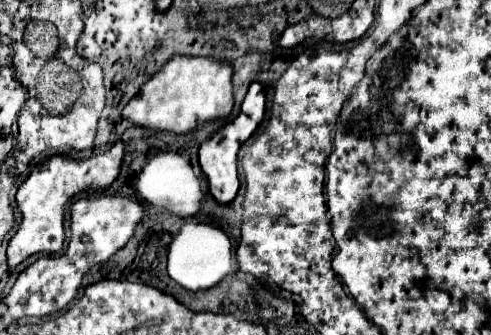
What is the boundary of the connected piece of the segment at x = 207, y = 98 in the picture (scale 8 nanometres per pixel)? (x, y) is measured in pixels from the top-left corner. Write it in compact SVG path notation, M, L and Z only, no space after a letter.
M175 56L171 62L165 64L149 82L145 82L139 94L129 102L123 110L123 118L129 120L133 126L157 130L157 132L173 132L173 134L187 134L195 128L211 122L221 120L231 114L233 108L233 92L231 92L231 74L233 68L229 64L217 62L213 58L189 58L189 56Z

